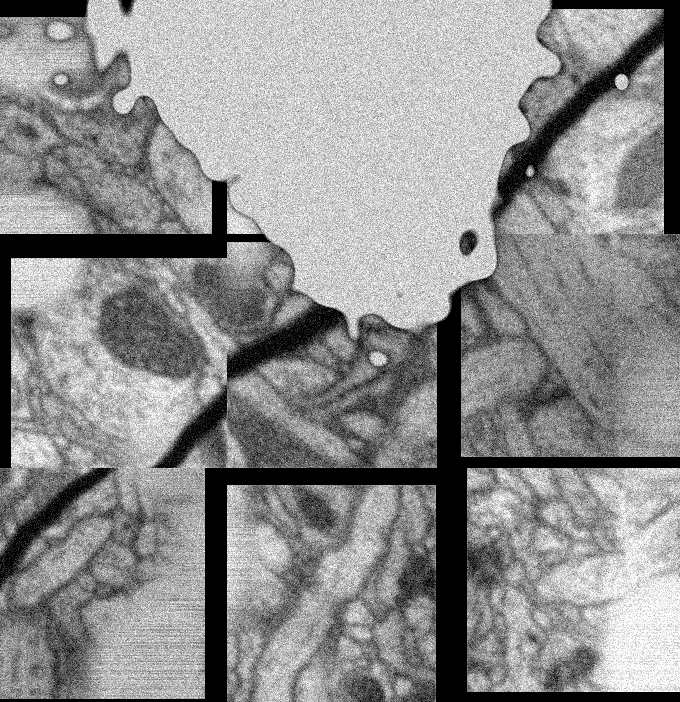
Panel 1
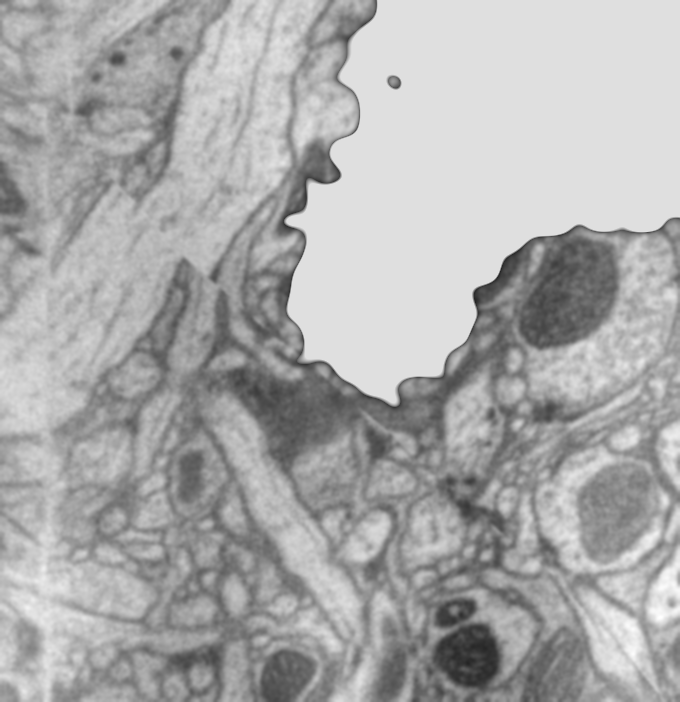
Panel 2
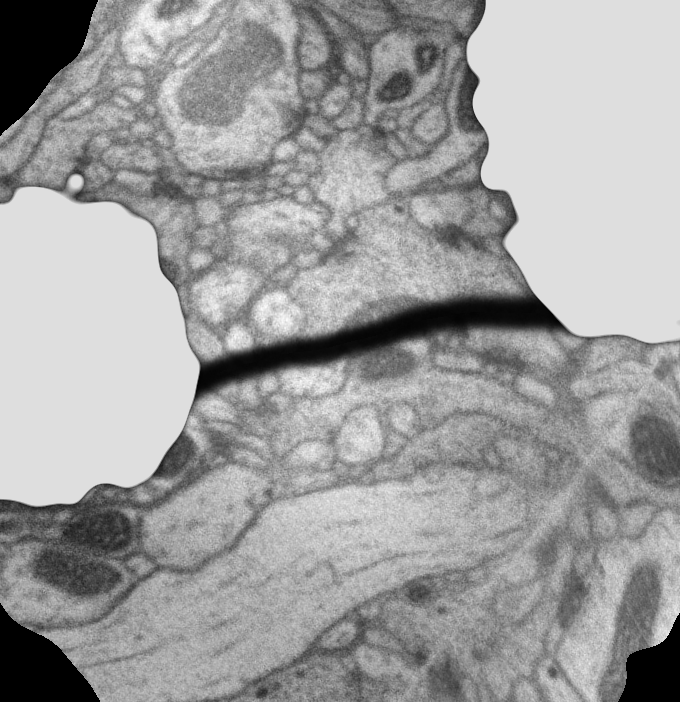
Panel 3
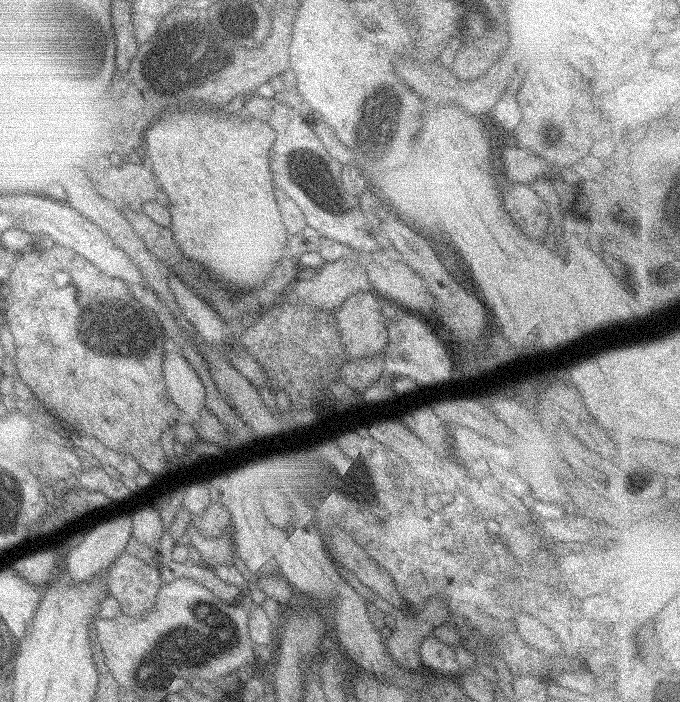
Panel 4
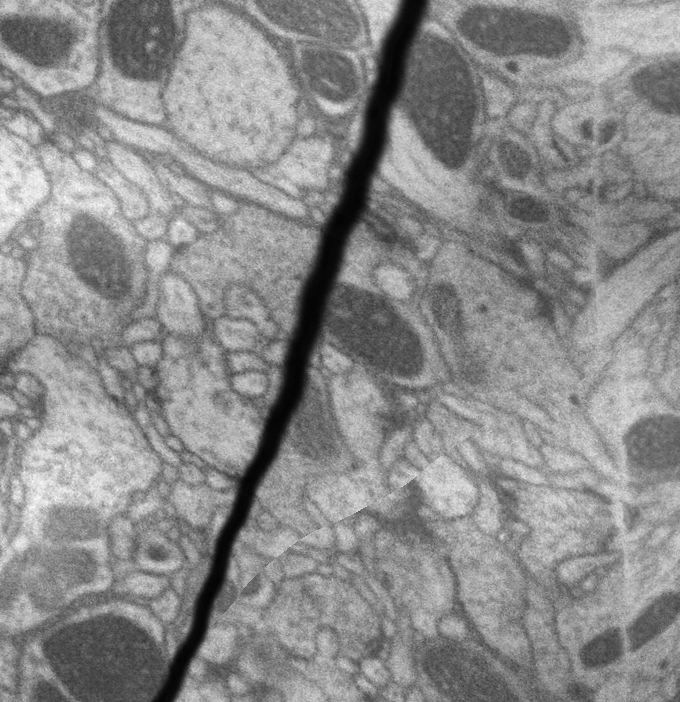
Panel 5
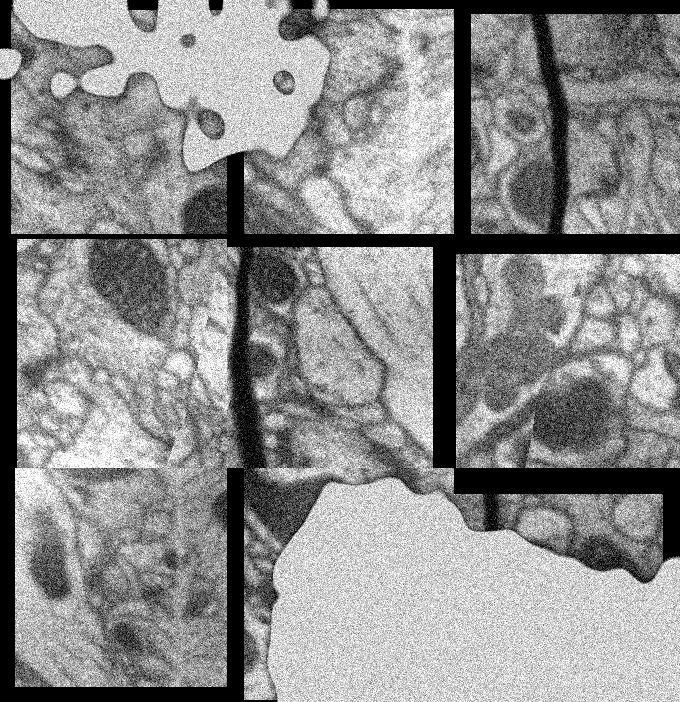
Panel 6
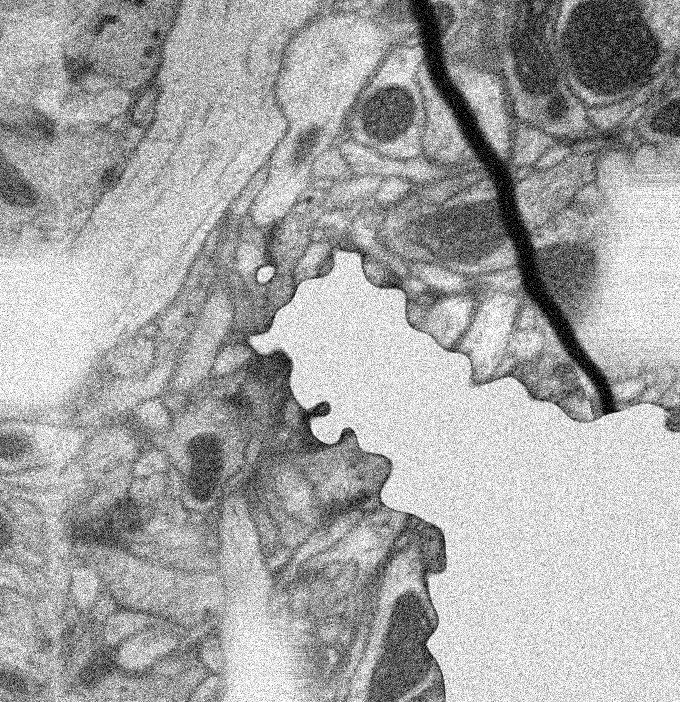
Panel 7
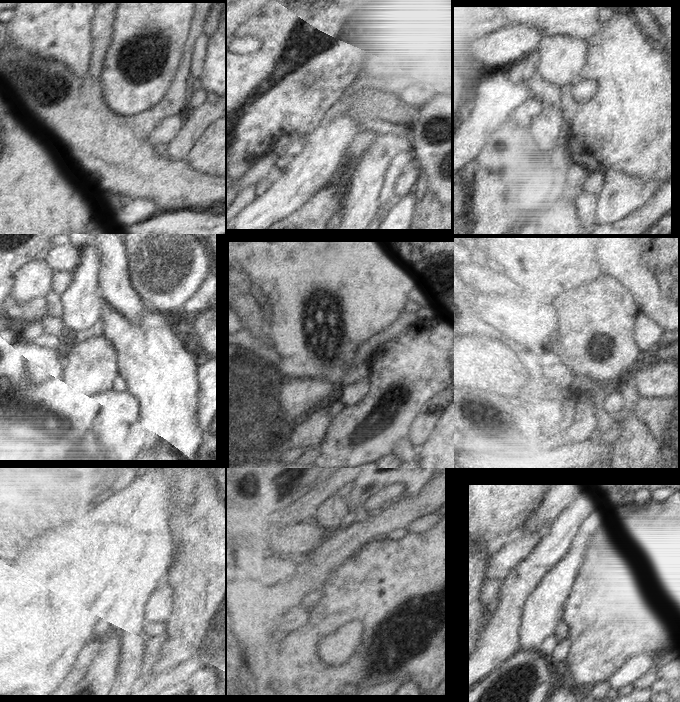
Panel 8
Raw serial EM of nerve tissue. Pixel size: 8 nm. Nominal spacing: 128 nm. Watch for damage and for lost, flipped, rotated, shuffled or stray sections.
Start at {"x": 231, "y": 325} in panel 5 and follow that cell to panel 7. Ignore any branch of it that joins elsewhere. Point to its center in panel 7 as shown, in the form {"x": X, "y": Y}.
{"x": 438, "y": 279}

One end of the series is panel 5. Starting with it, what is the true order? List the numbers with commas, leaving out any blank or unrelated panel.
5, 6, 3, 7, 2, 1, 4, 8

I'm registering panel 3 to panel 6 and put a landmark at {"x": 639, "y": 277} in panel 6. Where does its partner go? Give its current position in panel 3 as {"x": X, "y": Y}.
{"x": 314, "y": 137}

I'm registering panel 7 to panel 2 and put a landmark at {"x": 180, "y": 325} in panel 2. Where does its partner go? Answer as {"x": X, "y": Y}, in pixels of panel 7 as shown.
{"x": 196, "y": 312}

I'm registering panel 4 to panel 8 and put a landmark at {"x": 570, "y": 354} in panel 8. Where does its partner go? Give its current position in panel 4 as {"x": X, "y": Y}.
{"x": 583, "y": 139}

